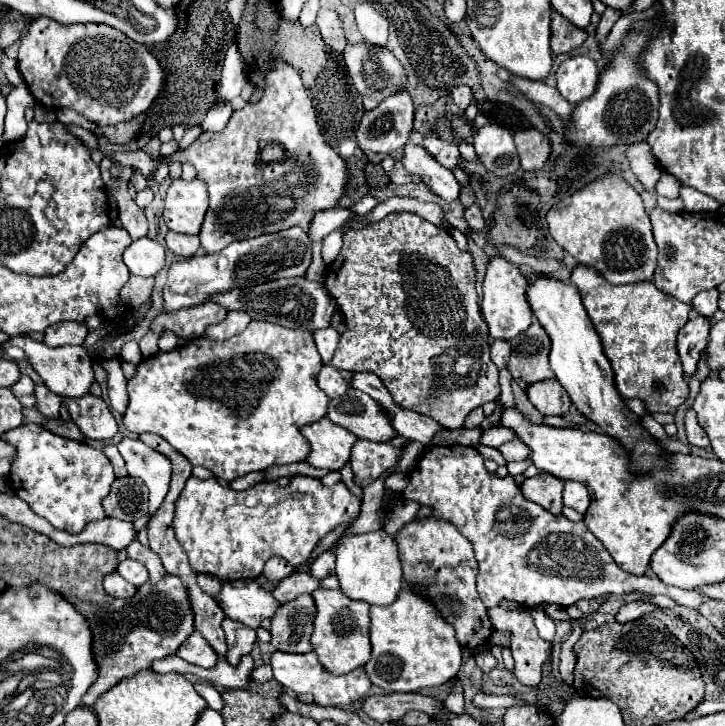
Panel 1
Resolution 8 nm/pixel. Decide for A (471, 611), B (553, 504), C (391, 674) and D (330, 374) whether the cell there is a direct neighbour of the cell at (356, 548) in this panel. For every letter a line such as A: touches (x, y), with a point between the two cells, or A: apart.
A: touches (400, 563)
B: apart
C: touches (390, 603)
D: apart

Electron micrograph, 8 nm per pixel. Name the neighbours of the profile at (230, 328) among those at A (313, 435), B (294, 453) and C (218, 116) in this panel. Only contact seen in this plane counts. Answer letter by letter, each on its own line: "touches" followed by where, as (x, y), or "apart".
A: apart
B: touches (230, 337)
C: apart

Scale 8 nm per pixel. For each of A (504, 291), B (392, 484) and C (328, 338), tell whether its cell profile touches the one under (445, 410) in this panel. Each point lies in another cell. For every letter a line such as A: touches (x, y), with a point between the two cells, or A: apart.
A: touches (484, 320)
B: apart
C: touches (336, 349)

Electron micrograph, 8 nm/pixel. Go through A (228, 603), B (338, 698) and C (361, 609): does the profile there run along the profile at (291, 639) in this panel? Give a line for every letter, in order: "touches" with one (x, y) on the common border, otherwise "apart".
A: touches (275, 612)
B: touches (293, 652)
C: touches (313, 621)

